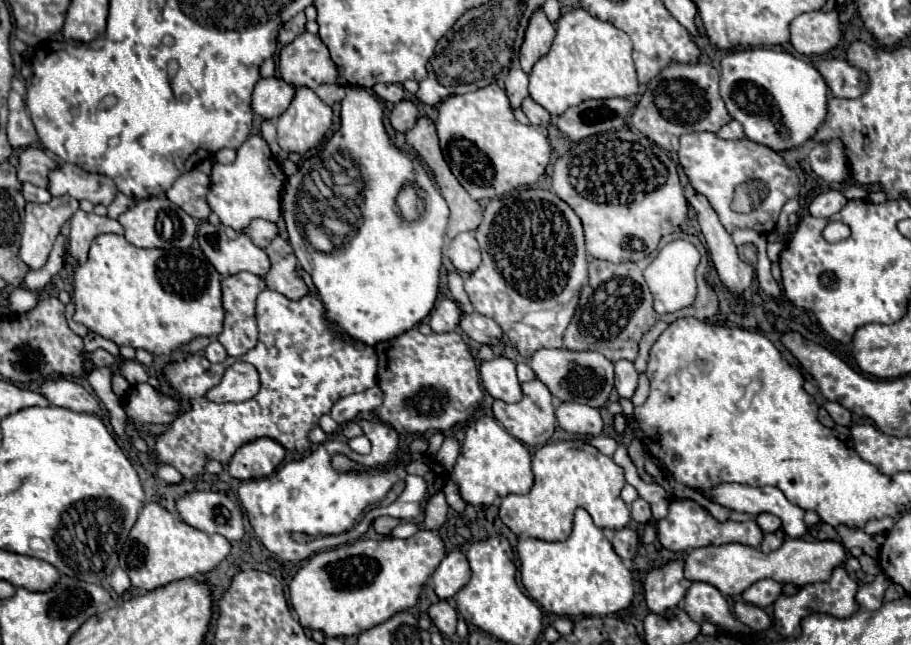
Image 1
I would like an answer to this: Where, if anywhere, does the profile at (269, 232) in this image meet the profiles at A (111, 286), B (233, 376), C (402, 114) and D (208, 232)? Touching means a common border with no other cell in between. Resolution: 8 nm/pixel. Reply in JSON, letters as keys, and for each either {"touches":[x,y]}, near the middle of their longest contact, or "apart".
{"A":"apart","B":"apart","C":"apart","D":{"touches":[253,242]}}

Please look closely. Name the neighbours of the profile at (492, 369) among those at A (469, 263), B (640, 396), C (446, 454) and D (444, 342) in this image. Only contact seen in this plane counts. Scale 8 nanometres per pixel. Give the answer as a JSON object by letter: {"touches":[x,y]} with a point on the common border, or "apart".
{"A":"apart","B":"apart","C":"apart","D":{"touches":[479,376]}}

